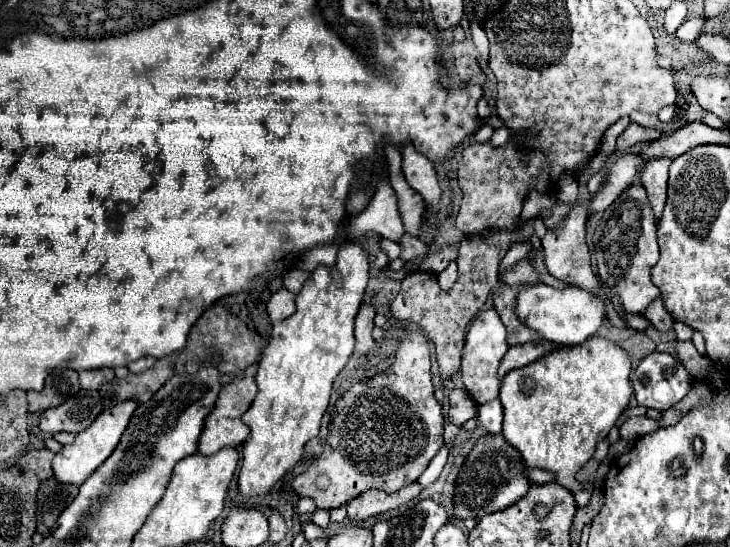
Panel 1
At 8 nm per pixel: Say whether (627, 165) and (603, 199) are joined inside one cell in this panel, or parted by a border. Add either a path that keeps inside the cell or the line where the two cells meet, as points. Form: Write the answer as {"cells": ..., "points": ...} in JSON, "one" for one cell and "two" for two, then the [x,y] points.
{"cells":"one","points":[[612,189]]}

